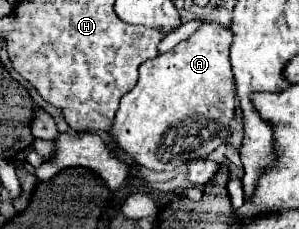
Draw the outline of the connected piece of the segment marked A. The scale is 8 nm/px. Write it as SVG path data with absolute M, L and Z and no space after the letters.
M201 24L193 36L179 42L173 50L159 54L139 66L139 80L131 92L121 98L115 122L107 132L113 144L129 154L133 162L147 170L177 170L187 160L209 156L229 136L229 122L235 116L233 72L229 62L231 30L221 24Z

